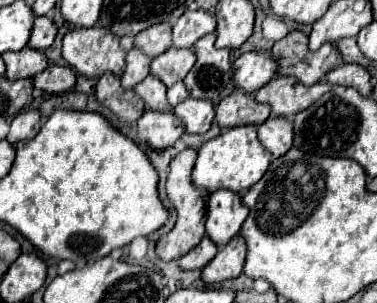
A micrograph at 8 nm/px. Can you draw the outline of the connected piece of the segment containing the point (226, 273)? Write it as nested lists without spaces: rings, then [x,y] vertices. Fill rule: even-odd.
[[[236,235],[228,245],[224,245],[216,257],[202,269],[202,281],[208,285],[222,283],[226,279],[234,279],[242,273],[246,261],[246,243],[240,235]]]

